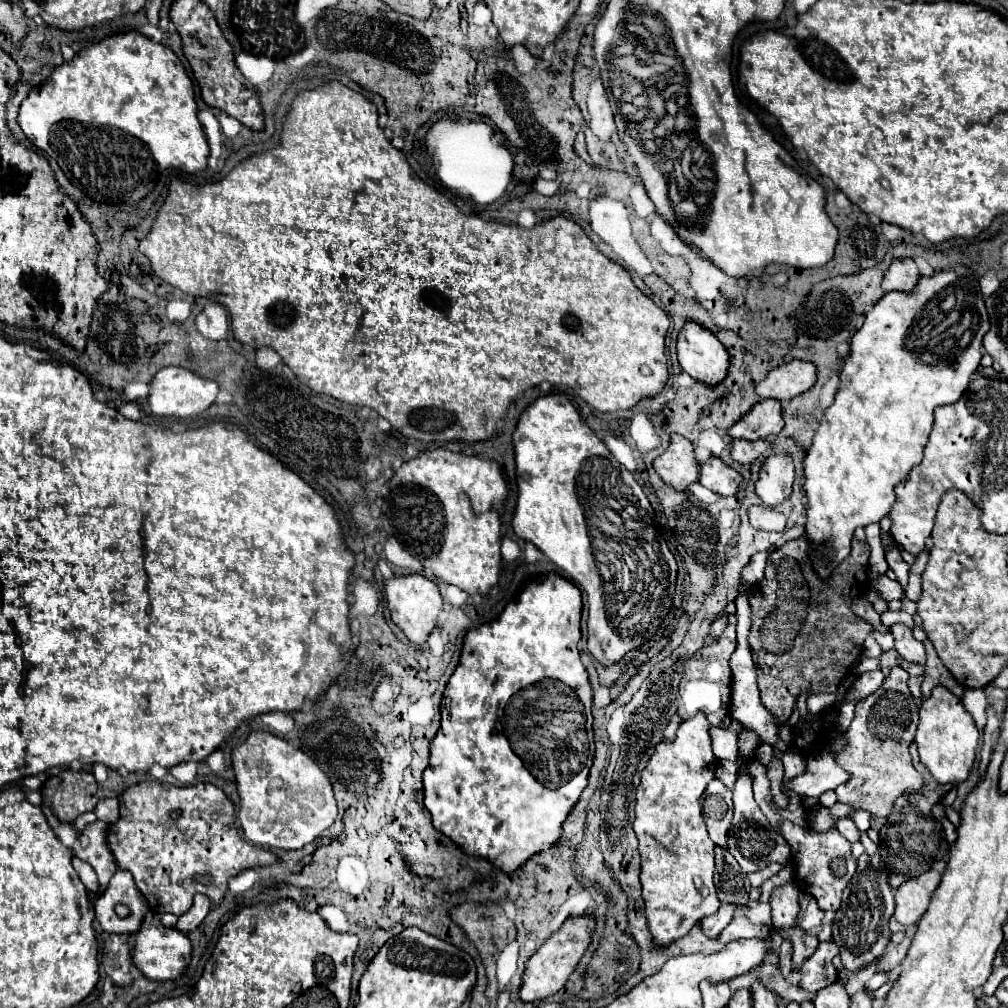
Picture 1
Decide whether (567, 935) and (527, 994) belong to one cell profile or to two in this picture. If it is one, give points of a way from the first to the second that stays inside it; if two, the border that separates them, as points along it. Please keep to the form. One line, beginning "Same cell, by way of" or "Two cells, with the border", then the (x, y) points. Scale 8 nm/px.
Same cell, by way of (552, 942), (540, 984)

